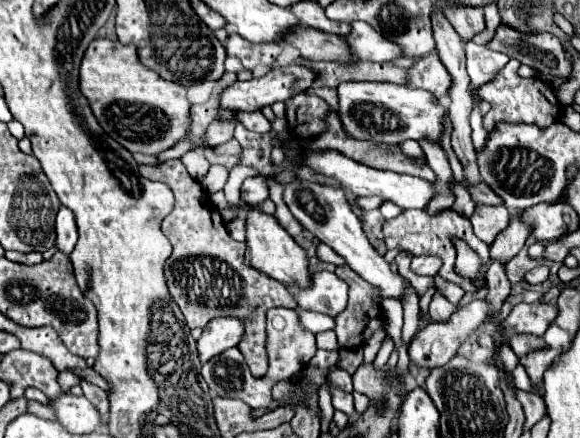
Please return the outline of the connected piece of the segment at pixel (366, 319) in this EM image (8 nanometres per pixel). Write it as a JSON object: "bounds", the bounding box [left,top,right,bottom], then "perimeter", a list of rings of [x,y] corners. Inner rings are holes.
{"bounds":[334,267,384,347],"perimeter":[[[336,267],[336,275],[348,285],[348,305],[334,317],[340,347],[362,347],[384,325],[380,289],[366,283],[350,267]]]}

